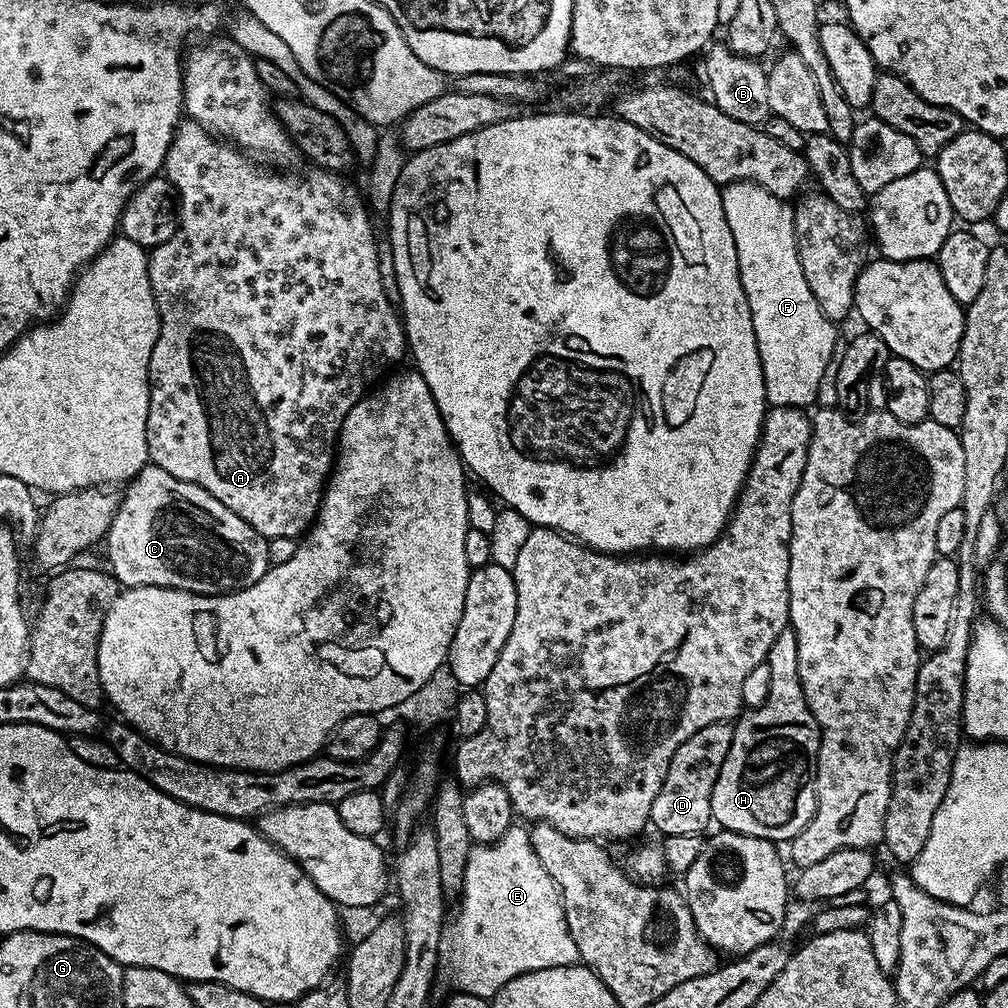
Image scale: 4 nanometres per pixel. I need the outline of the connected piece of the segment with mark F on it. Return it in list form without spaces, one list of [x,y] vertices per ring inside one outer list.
[[[749,180],[723,185],[720,197],[730,234],[734,234],[740,281],[754,322],[768,403],[773,408],[807,409],[808,404],[817,403],[820,383],[827,372],[829,375],[837,351],[837,325],[822,314],[806,284],[806,274],[802,274],[793,205]]]

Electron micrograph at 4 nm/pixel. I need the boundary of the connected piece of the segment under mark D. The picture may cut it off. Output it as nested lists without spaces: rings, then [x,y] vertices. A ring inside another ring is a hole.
[[[728,722],[702,726],[702,730],[698,730],[698,734],[690,734],[690,738],[686,738],[686,742],[678,746],[674,758],[670,758],[666,778],[648,815],[651,827],[656,827],[661,837],[674,834],[699,836],[709,831],[708,824],[713,823],[710,794],[714,794],[714,782],[718,782],[722,762],[726,762],[726,754],[732,741],[732,729],[733,725]]]

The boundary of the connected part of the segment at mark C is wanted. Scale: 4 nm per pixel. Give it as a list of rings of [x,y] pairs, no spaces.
[[[149,463],[133,476],[123,489],[114,522],[106,537],[107,544],[107,567],[124,588],[162,586],[186,590],[199,596],[226,596],[246,586],[254,586],[254,582],[262,579],[270,567],[268,540],[265,537],[259,536],[249,524],[242,522],[234,510],[222,506],[214,494],[202,490],[202,486],[194,482],[166,474],[166,470],[154,463]]]

